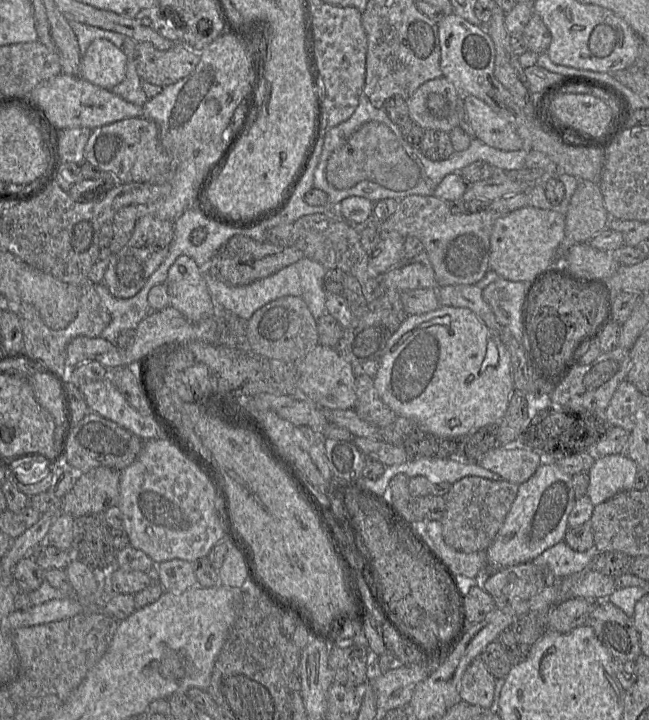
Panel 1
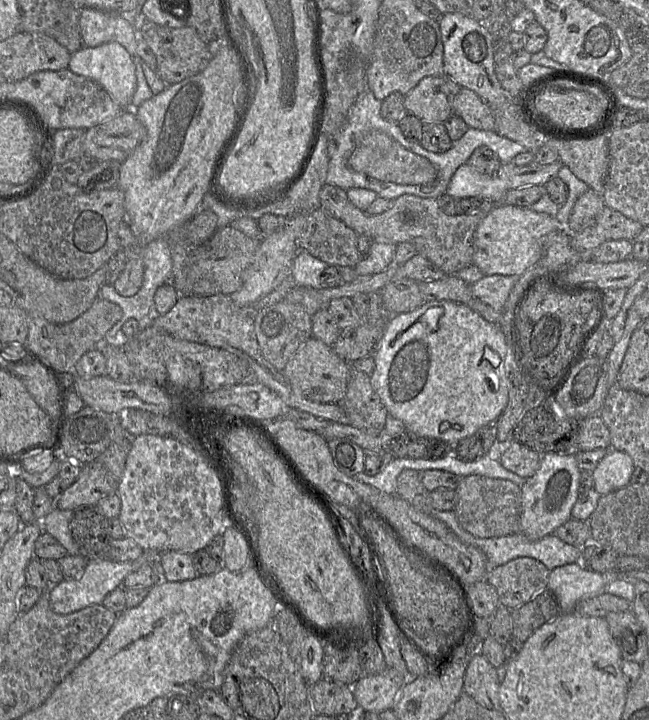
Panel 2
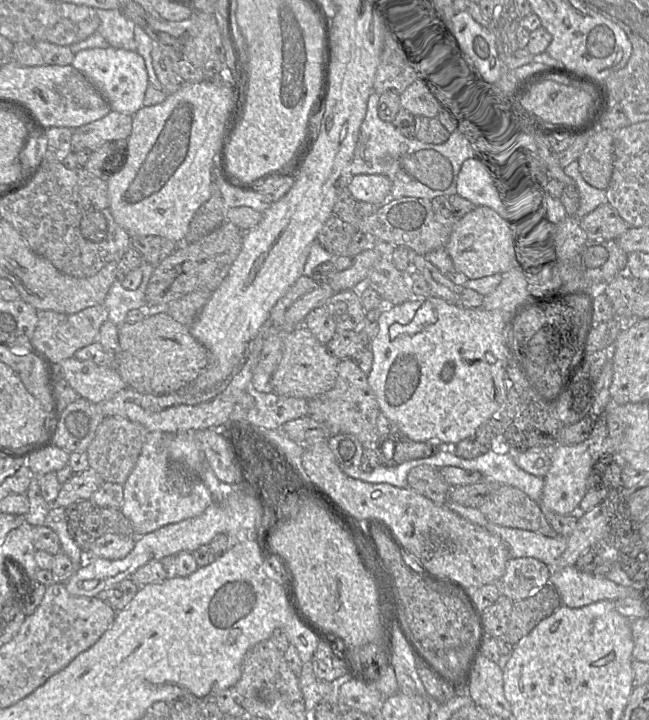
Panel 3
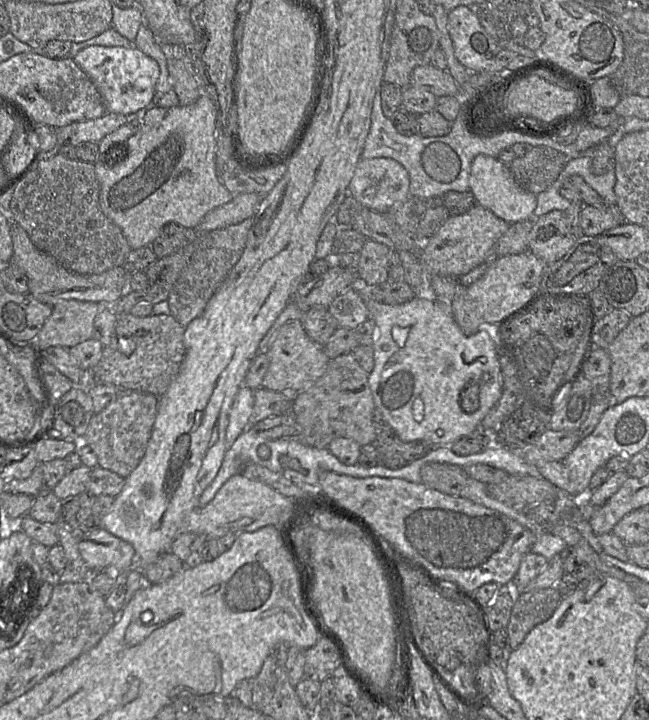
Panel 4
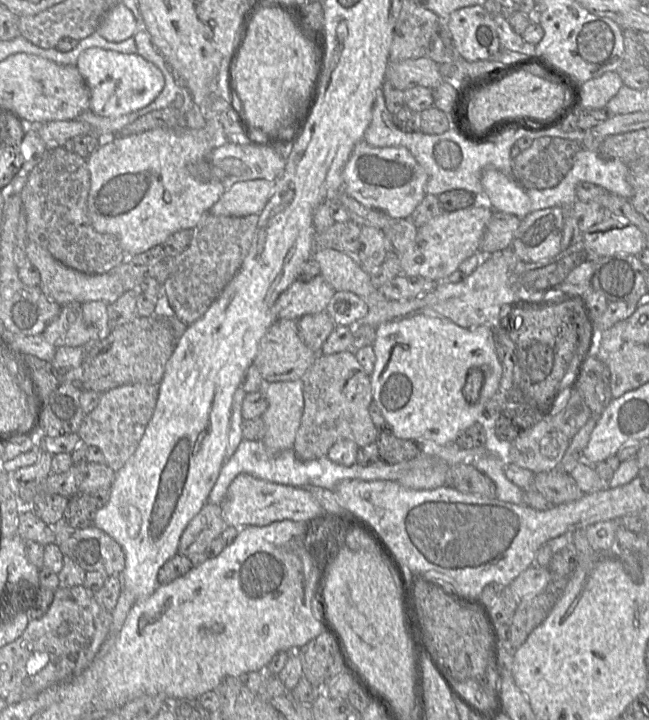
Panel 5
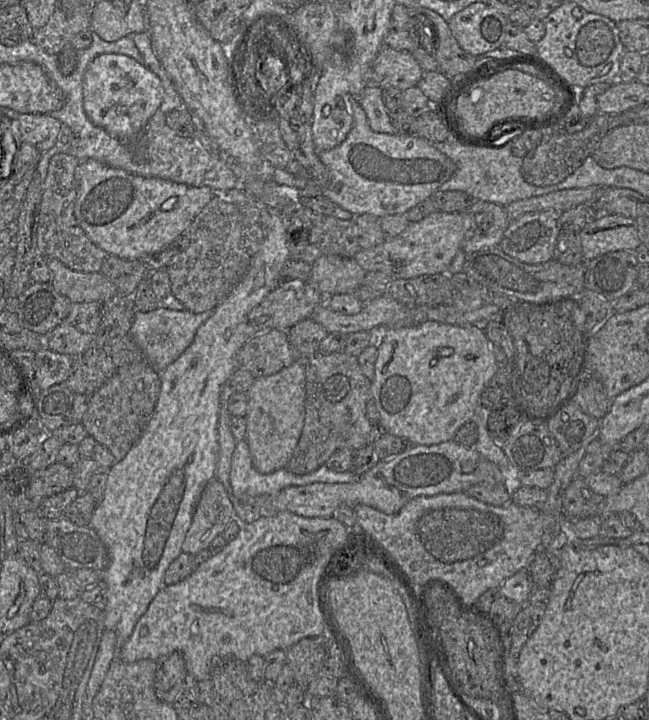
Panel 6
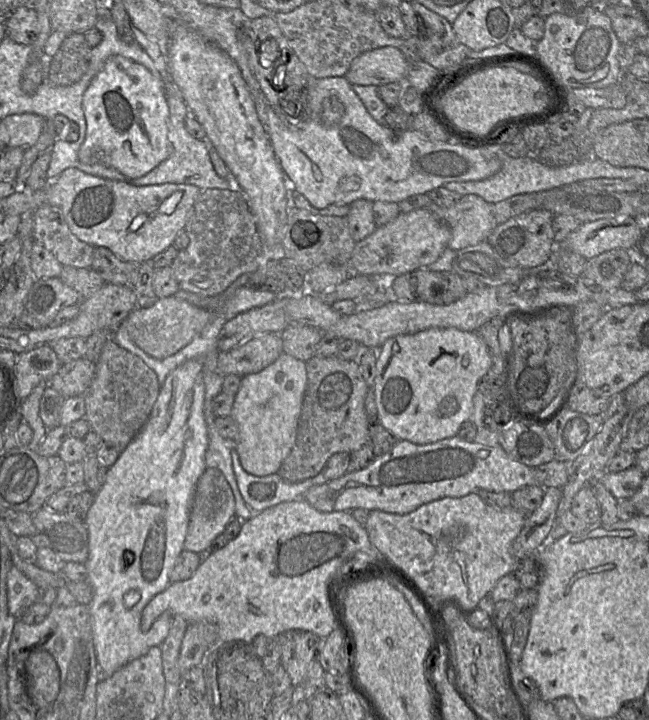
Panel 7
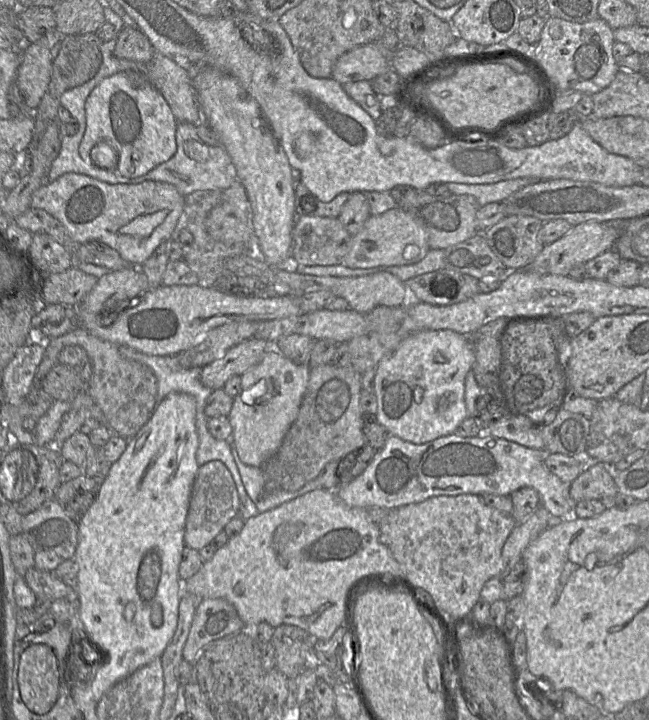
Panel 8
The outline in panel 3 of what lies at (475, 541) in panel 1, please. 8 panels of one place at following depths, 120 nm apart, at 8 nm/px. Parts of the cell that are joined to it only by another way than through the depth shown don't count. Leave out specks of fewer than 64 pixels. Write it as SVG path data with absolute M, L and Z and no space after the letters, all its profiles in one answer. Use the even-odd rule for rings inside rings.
M497 485L496 489L486 497L485 502L478 509L490 522L500 526L530 530L550 538L558 535L548 523L539 503L513 486Z

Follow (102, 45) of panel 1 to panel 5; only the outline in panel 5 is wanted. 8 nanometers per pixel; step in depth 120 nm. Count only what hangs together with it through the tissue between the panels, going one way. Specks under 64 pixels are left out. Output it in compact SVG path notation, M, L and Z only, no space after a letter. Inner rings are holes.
M91 47L79 55L76 66L90 90L90 110L103 117L119 117L140 110L152 103L165 86L165 79L159 68L138 53L125 54Z

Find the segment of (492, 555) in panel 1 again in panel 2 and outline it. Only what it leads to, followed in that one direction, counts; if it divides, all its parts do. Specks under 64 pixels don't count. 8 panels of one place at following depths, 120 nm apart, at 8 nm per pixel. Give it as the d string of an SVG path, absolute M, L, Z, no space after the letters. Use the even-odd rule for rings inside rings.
M546 453L536 473L521 487L520 530L530 540L539 540L552 534L571 518L571 511L579 492L581 471L574 453Z

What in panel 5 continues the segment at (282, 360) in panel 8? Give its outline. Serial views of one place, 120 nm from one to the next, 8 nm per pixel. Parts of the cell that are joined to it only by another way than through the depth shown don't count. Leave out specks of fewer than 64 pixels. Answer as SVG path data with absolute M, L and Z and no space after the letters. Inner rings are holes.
M303 379L265 383L260 390L268 407L261 416L266 432L262 438L272 454L293 449L303 411Z

